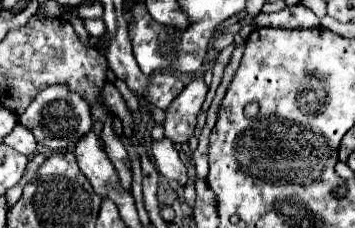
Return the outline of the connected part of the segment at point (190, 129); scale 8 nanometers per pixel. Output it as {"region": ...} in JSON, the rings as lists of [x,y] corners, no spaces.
{"region":[[[194,78],[182,90],[182,94],[170,102],[164,120],[166,138],[172,138],[172,142],[178,146],[186,144],[192,138],[196,130],[196,118],[202,110],[206,94],[208,94],[208,86],[204,84],[204,80]]]}

